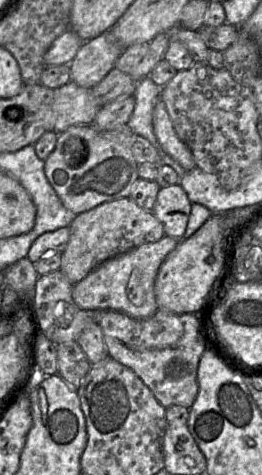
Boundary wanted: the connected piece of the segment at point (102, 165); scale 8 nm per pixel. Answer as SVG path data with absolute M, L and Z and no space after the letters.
M92 124L74 125L57 134L55 149L45 161L44 172L67 209L77 215L104 202L130 197L133 184L139 178L139 164L132 152L134 132L127 125L108 131L98 130Z

